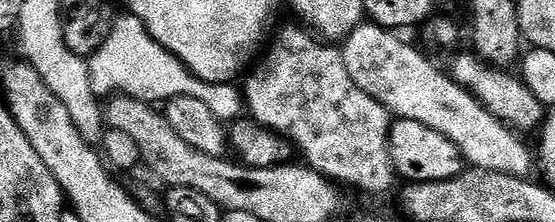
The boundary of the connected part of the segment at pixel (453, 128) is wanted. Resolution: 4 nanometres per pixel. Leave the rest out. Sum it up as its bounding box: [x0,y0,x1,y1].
[341,22,537,177]

